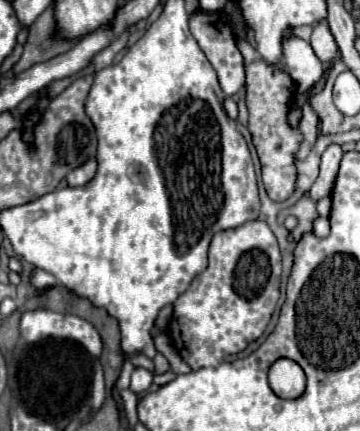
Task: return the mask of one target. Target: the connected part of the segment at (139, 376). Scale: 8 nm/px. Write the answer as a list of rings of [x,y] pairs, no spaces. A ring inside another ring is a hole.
[[[135,367],[133,375],[131,375],[131,391],[141,393],[141,391],[149,389],[151,381],[153,381],[153,375],[151,375],[147,369],[143,369],[143,367]]]

